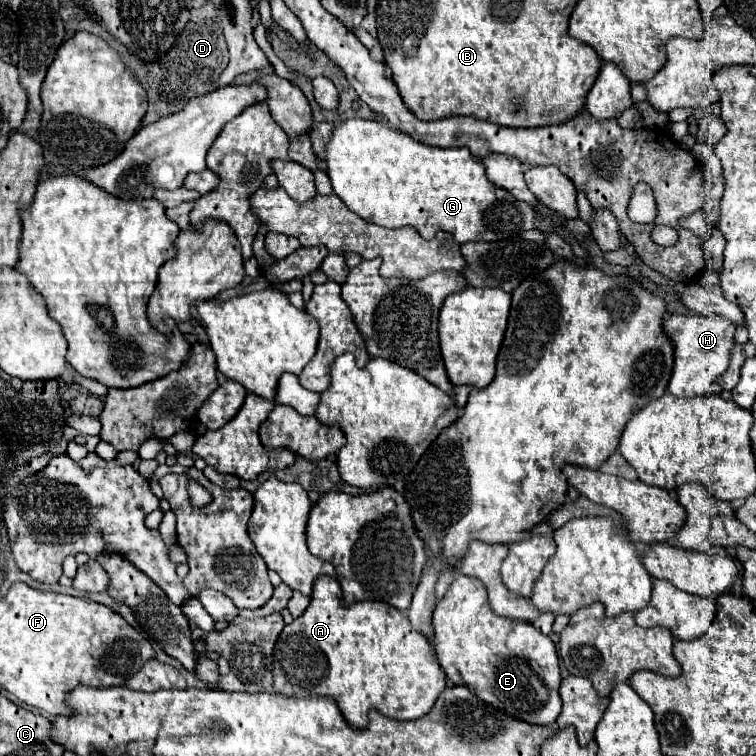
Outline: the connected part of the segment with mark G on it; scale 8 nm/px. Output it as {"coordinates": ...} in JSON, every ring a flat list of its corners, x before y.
{"coordinates":[[354,118,336,124,332,140,326,146,326,156,336,196,366,222,386,228,412,226,424,240,432,240,438,232,450,232,458,244,504,240,534,228,534,210,516,200,508,190,494,186,486,178,486,166,468,148,432,148,374,120]]}

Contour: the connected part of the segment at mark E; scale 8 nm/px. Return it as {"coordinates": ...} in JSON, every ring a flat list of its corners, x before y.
{"coordinates":[[460,574,450,584,444,598,438,602,438,606,434,610,432,628,434,628,434,650,438,656,438,662,440,662,442,670,446,672,446,676,454,684,474,690,474,694,480,700,492,704,494,708,498,708,518,720,524,720,530,724,540,724,540,726,548,726,548,724,556,722,556,718,562,710,562,700,558,696,562,678,560,678,560,664,558,664,558,654,556,654,554,642,528,622,510,620,510,618,502,618,502,616,494,614,488,604,486,588,480,580]]}

